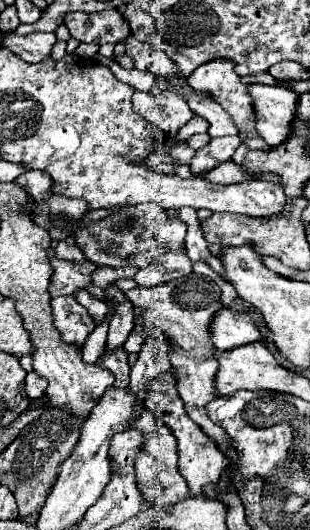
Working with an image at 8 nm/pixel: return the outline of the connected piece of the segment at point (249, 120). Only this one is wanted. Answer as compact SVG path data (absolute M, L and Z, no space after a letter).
M215 59L211 63L205 63L205 65L197 67L187 77L187 83L197 91L209 93L213 97L213 101L219 103L229 113L229 117L237 125L241 143L245 143L249 149L261 149L261 151L269 149L269 145L263 143L263 139L259 139L259 135L255 135L255 113L251 111L251 99L247 99L247 85L241 83L241 77L235 75L235 71L233 71L231 63L227 63L227 59Z

